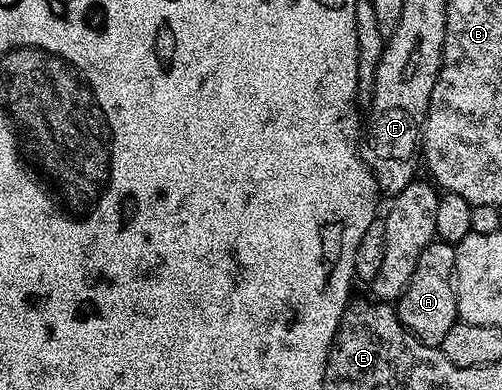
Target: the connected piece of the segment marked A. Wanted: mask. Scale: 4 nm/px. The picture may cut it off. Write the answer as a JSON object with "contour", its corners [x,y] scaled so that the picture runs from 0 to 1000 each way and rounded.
{"contour":[[[867,613],[841,641],[841,662],[833,662],[833,682],[825,682],[825,703],[799,754],[797,767],[787,772],[785,797],[797,828],[823,851],[845,882],[875,887],[896,856],[896,836],[912,828],[908,805],[908,741],[904,736],[904,690],[908,682],[908,638],[902,628],[890,626],[886,615]]]}

